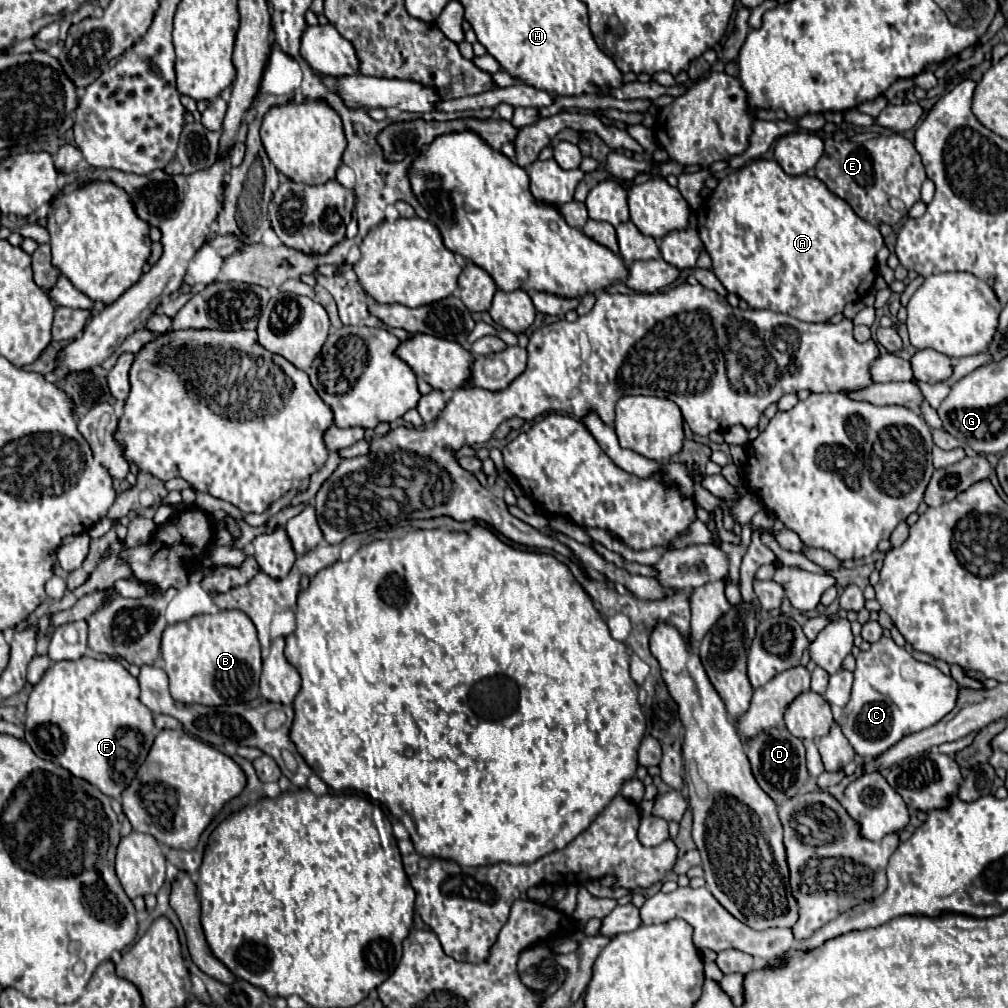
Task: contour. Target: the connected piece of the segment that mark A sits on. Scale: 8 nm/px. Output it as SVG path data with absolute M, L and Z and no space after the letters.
M754 160L748 166L744 166L742 170L728 174L728 178L724 182L720 182L716 186L716 190L712 192L712 196L704 202L704 206L698 212L698 234L700 240L704 242L706 252L712 258L714 264L714 274L716 278L726 286L728 292L738 294L742 300L746 300L750 304L750 308L758 308L758 310L772 310L772 312L782 312L788 316L794 316L802 322L826 322L828 318L832 318L834 314L842 312L846 306L846 298L848 300L858 300L860 296L864 296L874 282L874 266L876 266L876 252L884 246L884 238L880 234L880 230L872 224L868 224L866 220L862 220L860 216L854 214L854 210L840 200L838 196L834 196L818 178L810 178L810 176L788 176L780 164L776 160Z

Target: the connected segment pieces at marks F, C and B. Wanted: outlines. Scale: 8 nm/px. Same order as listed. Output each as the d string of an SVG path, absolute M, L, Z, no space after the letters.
M62 660L46 670L28 698L26 742L36 756L58 762L102 794L120 798L146 760L154 738L152 712L138 700L138 680L116 660Z
M880 638L856 658L852 696L838 724L854 752L862 758L872 758L904 736L938 724L954 710L958 694L960 686L952 676L942 674L934 664L914 660L892 638Z
M222 610L212 616L202 614L186 622L170 624L162 634L162 658L164 658L164 672L170 678L170 694L178 702L224 706L224 704L242 704L258 698L258 682L262 672L258 632L252 620L240 610Z

